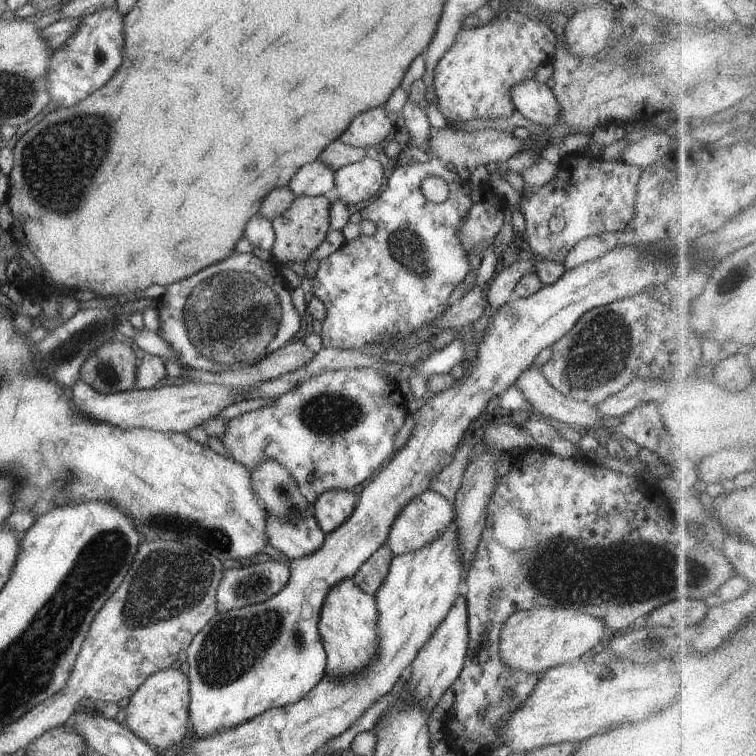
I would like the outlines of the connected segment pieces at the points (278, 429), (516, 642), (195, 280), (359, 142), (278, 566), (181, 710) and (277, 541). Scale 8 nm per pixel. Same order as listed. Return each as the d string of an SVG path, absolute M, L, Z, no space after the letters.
M376 368L320 372L294 390L276 397L272 404L227 421L221 441L232 459L249 471L266 458L286 466L298 484L300 494L314 504L324 492L359 489L382 468L384 462L391 460L395 454L394 438L408 416L407 401L399 383L380 375Z
M534 607L514 612L500 630L500 658L510 668L526 674L542 674L550 667L580 659L604 641L606 624L594 615L560 607Z
M235 252L165 289L165 293L157 298L160 324L156 332L178 354L182 367L210 372L250 368L276 352L302 328L301 315L290 297L292 288L282 276L279 265L272 260L258 259L252 253Z
M384 105L357 114L339 136L340 142L353 147L381 145L392 132L392 122Z
M273 559L259 564L247 564L238 568L226 569L221 575L222 580L216 590L216 598L218 598L216 606L218 606L218 612L226 612L226 610L264 602L280 592L290 580L290 567L280 559Z
M167 668L159 670L146 678L140 688L129 698L125 707L124 725L138 738L150 746L170 749L180 742L185 742L188 735L188 706L190 704L189 678L180 669Z
M311 510L300 518L278 518L266 512L268 544L290 560L302 558L322 548L326 534Z

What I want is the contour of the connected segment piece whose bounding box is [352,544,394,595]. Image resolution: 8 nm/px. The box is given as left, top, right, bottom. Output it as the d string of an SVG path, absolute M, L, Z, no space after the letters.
M386 544L382 545L352 577L354 584L364 592L374 595L388 574L393 555Z

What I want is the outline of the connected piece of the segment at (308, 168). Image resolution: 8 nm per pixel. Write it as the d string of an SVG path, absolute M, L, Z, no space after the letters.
M318 159L305 164L287 184L299 196L322 196L334 188L334 171Z

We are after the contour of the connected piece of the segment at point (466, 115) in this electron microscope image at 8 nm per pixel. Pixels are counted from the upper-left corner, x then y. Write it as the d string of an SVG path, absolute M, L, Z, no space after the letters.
M510 8L498 13L496 20L492 20L489 25L478 28L463 26L460 29L456 35L456 42L440 58L434 69L434 92L438 97L438 108L445 118L456 122L468 122L474 118L498 120L512 116L515 106L510 98L510 90L524 80L535 78L536 68L552 62L556 50L556 33L550 30L546 22L542 22L541 17L542 14L539 13L525 16Z

